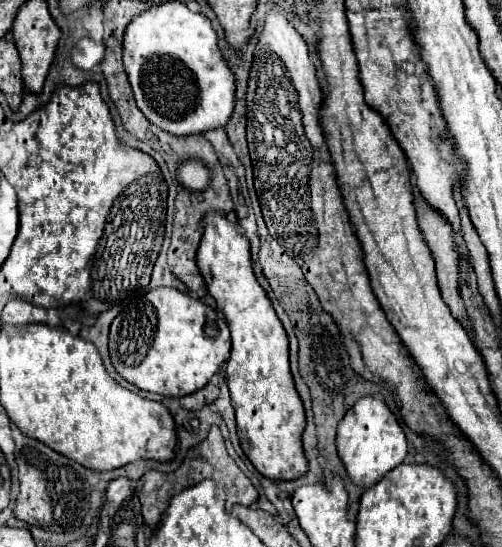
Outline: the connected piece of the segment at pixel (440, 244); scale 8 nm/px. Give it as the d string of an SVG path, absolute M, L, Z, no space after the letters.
M417 194L415 196L415 208L417 208L417 220L419 220L419 226L421 226L421 232L431 248L431 254L435 258L435 266L437 266L437 280L439 280L439 288L441 288L441 294L443 294L443 300L447 302L447 306L451 308L453 316L465 326L469 328L469 318L465 314L465 306L463 306L463 300L459 296L459 254L455 250L455 242L453 242L453 230L449 226L449 222L445 218L441 218L439 212L431 210L423 198Z

